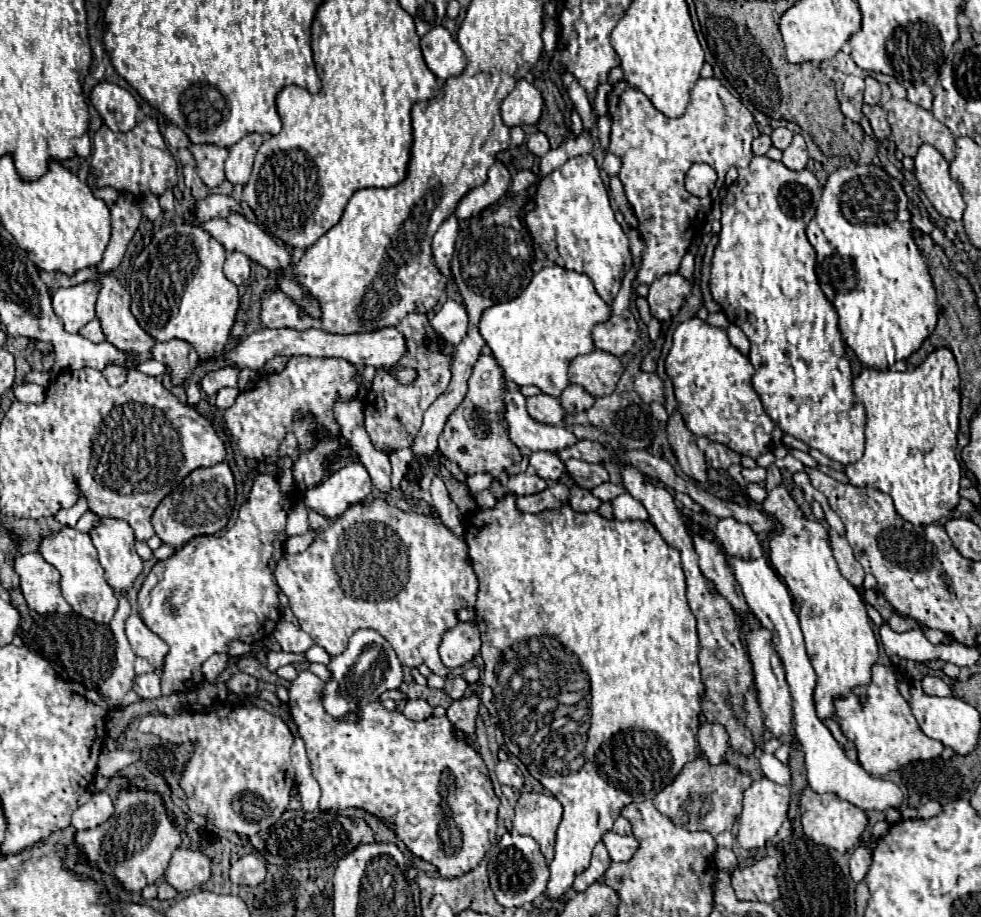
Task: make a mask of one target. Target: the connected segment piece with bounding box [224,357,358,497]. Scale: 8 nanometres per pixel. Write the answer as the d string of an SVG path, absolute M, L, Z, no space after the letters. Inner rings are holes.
M290 357L286 363L286 369L276 375L260 375L254 389L240 393L236 403L226 409L226 425L232 433L232 437L238 443L238 449L244 457L252 457L258 461L270 461L282 465L282 493L290 497L294 493L294 481L292 481L292 461L280 459L276 449L282 443L284 435L288 431L294 431L298 437L298 443L302 449L310 449L314 445L314 437L310 435L310 429L316 423L322 423L332 437L340 435L340 429L334 421L332 405L336 399L352 399L358 393L358 381L354 381L356 367L348 363L346 359L328 359L328 357ZM294 413L312 413L314 419L294 421Z

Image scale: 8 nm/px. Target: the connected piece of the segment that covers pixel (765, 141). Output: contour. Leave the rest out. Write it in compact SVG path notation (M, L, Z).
M760 135L752 141L752 151L754 155L766 155L766 151L772 147L772 141L768 135Z

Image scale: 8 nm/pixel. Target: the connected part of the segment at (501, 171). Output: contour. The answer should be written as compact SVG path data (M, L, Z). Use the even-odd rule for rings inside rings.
M496 161L488 171L486 183L472 189L468 195L464 195L464 199L459 202L454 215L458 217L458 207L460 207L460 219L478 215L482 209L486 209L488 205L496 203L502 195L506 195L508 185L510 185L510 173L500 161Z

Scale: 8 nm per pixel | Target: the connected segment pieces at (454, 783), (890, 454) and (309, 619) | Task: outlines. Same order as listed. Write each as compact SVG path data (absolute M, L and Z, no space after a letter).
M302 671L298 673L298 677L290 683L290 713L292 713L292 719L298 727L298 733L300 737L304 739L306 743L306 751L308 751L308 759L310 759L310 769L312 769L312 775L314 779L318 781L320 789L322 789L322 797L320 797L320 811L342 811L346 807L358 807L358 809L364 809L368 813L372 813L374 817L382 819L394 833L400 841L406 843L406 847L420 859L432 863L442 877L448 877L448 879L454 879L454 877L460 877L464 875L466 871L472 871L478 867L478 863L482 861L482 857L486 855L486 851L490 849L490 843L494 841L494 835L496 835L496 811L498 811L498 797L494 795L494 789L492 789L492 781L490 781L490 775L488 775L488 769L482 761L482 757L478 755L478 751L474 751L472 747L468 747L462 739L458 739L452 723L446 719L446 717L428 717L424 721L410 721L406 719L400 711L386 711L380 701L376 703L370 703L368 707L362 707L360 713L358 713L358 719L356 721L350 721L350 719L332 719L322 703L320 703L320 695L322 695L322 681L310 673L310 671Z
M936 349L934 353L930 353L926 357L926 361L916 367L914 371L904 371L904 373L894 373L894 371L878 371L878 369L864 369L860 375L853 379L852 385L854 385L854 393L856 397L864 403L866 407L866 451L864 451L864 457L854 463L854 465L848 465L846 467L846 475L850 479L852 485L856 487L874 487L874 489L880 489L884 493L888 493L892 499L894 499L894 507L898 511L898 515L902 519L906 519L908 523L912 525L930 525L930 523L936 523L938 519L946 517L960 501L960 495L958 495L958 489L960 489L960 463L956 459L956 447L958 447L958 415L960 415L960 377L958 377L958 365L954 361L954 355L950 349Z
M372 499L372 501L362 501L362 503L356 503L352 507L348 507L348 511L336 519L334 523L330 523L328 529L320 531L314 539L314 543L304 551L304 553L298 553L298 555L284 555L278 565L276 565L276 583L278 587L284 591L284 595L288 597L290 601L290 609L292 613L296 615L300 627L316 641L316 645L324 647L328 651L330 657L336 657L340 655L346 645L348 645L348 639L352 637L354 631L359 629L374 629L378 631L390 645L392 649L396 651L398 659L402 665L414 669L418 665L428 665L432 673L440 675L440 677L446 677L448 675L448 667L444 667L442 659L440 659L440 653L438 653L438 645L444 637L446 631L454 629L458 625L458 617L456 613L460 609L474 609L474 603L476 603L476 591L478 591L478 579L472 571L472 565L470 565L470 559L468 559L468 545L464 539L460 539L456 533L452 533L440 519L440 515L436 511L432 511L430 515L422 515L422 513L416 513L416 511L402 511L394 505L390 505L386 499Z

